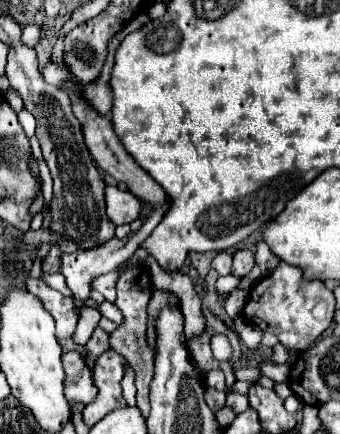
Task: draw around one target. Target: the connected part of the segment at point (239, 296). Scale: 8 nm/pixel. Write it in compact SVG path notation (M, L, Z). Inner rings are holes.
M236 288L234 292L228 294L226 312L228 312L230 318L238 318L238 316L240 316L240 310L242 310L242 306L246 304L246 298L248 298L248 292L242 290L242 288Z

